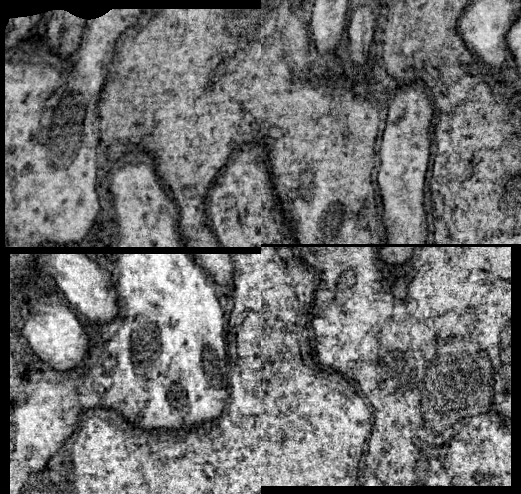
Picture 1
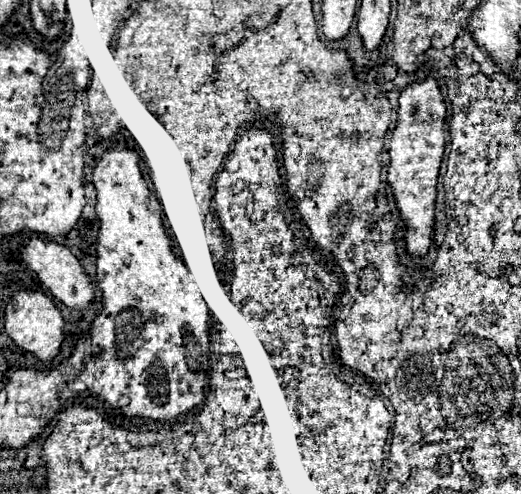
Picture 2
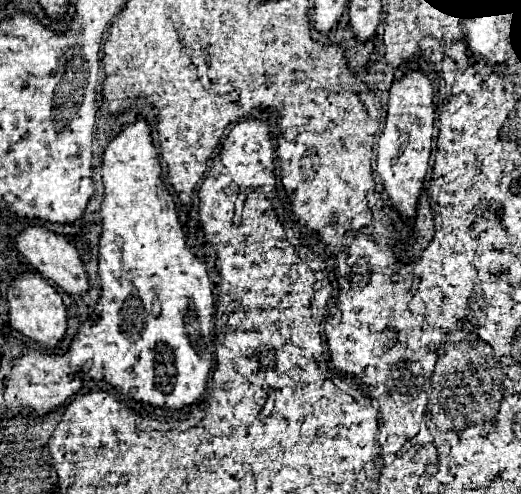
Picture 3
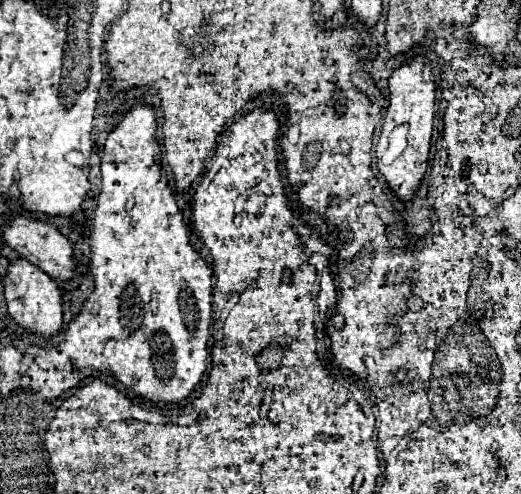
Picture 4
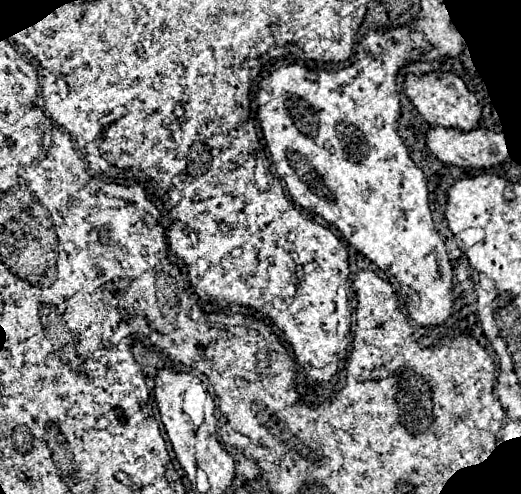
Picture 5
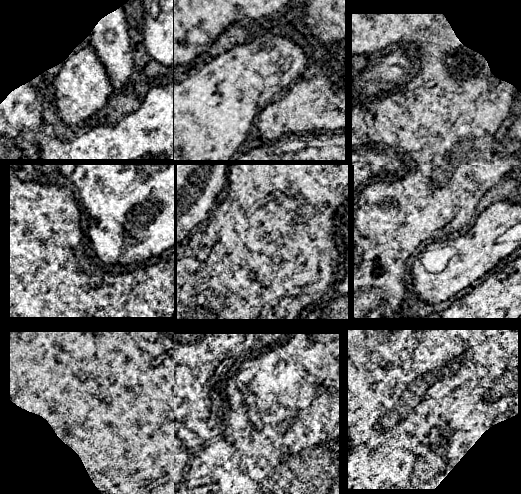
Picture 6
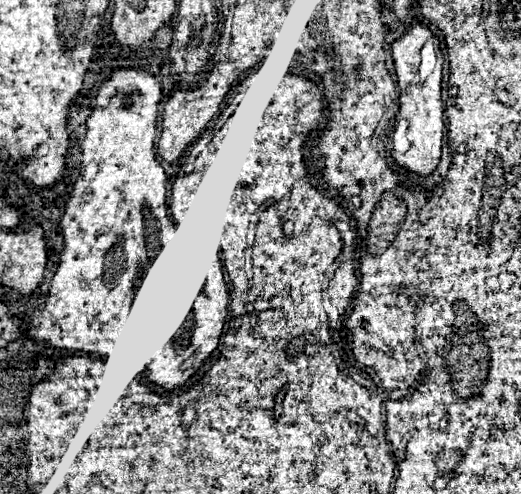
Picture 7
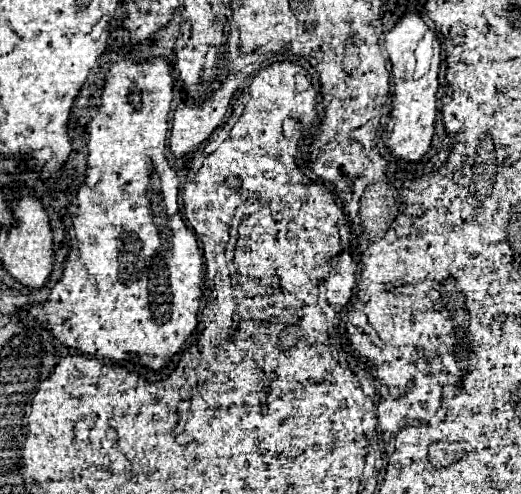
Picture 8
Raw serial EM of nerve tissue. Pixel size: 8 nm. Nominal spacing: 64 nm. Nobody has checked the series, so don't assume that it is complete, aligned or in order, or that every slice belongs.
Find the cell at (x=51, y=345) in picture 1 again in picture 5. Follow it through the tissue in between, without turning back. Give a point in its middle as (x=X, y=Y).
(x=440, y=97)

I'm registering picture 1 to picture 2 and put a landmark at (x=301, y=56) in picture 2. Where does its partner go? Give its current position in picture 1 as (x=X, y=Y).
(x=292, y=57)

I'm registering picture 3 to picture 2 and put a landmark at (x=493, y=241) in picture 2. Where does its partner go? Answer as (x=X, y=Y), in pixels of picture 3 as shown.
(x=481, y=247)

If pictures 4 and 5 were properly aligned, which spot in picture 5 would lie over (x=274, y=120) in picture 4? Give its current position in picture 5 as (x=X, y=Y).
(x=310, y=365)

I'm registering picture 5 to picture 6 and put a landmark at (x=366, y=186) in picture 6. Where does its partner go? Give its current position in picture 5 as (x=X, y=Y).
(x=285, y=355)

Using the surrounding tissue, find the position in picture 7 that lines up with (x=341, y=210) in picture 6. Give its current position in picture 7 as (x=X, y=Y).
(x=307, y=180)

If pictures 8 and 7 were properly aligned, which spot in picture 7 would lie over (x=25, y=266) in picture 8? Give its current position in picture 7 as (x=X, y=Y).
(x=15, y=261)

